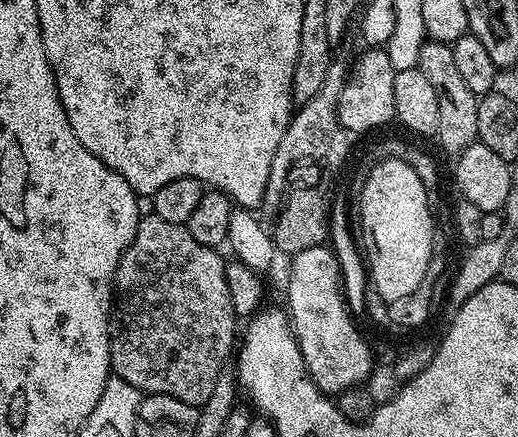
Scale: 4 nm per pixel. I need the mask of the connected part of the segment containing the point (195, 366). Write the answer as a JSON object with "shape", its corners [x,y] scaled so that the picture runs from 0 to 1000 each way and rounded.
{"shape":[[[282,492],[266,508],[266,526],[247,556],[247,565],[236,579],[232,602],[220,622],[220,657],[216,664],[216,723],[212,728],[212,840],[218,860],[239,867],[263,886],[268,902],[288,904],[307,899],[309,904],[332,904],[332,913],[347,913],[347,922],[363,922],[376,931],[386,931],[409,904],[417,886],[417,867],[438,842],[436,824],[446,824],[456,799],[456,762],[452,771],[452,735],[456,719],[448,703],[448,675],[440,675],[440,638],[436,636],[436,597],[419,568],[394,563],[365,535],[357,515],[322,510],[319,501],[309,501],[295,492]]]}

